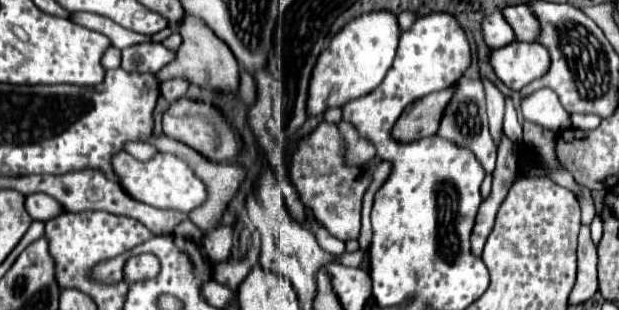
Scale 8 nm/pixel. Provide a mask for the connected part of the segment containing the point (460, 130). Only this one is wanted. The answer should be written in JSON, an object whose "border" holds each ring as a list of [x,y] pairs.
{"border":[[[466,78],[458,80],[454,100],[450,100],[450,104],[446,106],[446,116],[442,118],[438,134],[446,140],[454,140],[456,144],[462,144],[462,146],[470,148],[478,156],[478,160],[482,162],[486,172],[494,170],[496,144],[494,144],[494,138],[490,136],[490,130],[488,130],[486,102],[484,102],[484,90],[482,90],[480,80],[466,80]]]}

